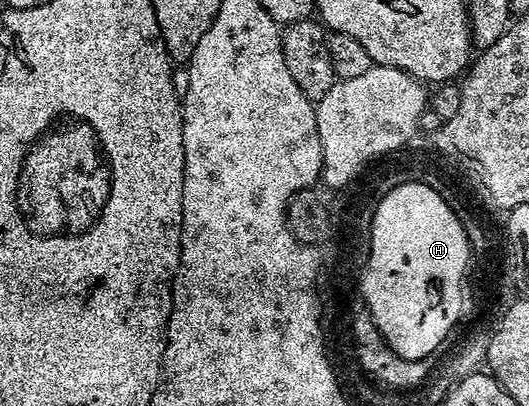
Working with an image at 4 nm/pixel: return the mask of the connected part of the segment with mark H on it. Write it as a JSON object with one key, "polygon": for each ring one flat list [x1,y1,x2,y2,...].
{"polygon":[[410,182,407,184,400,184,400,183,394,183,393,188,390,192,384,193,380,197,380,200,377,203,377,209,375,210,374,214,374,220,373,225,370,228,370,252,369,252,369,260,368,265,364,269,363,277,361,280,361,292,360,295,363,297,363,301,365,304,365,307,368,309,369,314,371,318,374,320,374,326,377,328,379,334,382,336,382,338,385,340,385,344,390,348,391,351,393,351,395,354,401,356,403,359,409,359,409,360,415,360,415,359,422,359,424,356,432,356,434,353,437,352,436,348,440,346,441,343,444,342,445,339,448,338,449,335,454,331,453,327,451,326,451,321,453,320,453,315,455,315,455,310,459,307,456,300,457,298,457,292,459,288,463,287,465,284,465,276,467,280,467,273,470,271,471,268,471,261,470,261,470,239,467,235,467,233,464,230,464,227,461,225,461,222,459,218,456,217,456,214,452,212,451,206,447,204,441,197,441,194,436,193,435,190,431,188,429,185,422,184,420,182]]}

